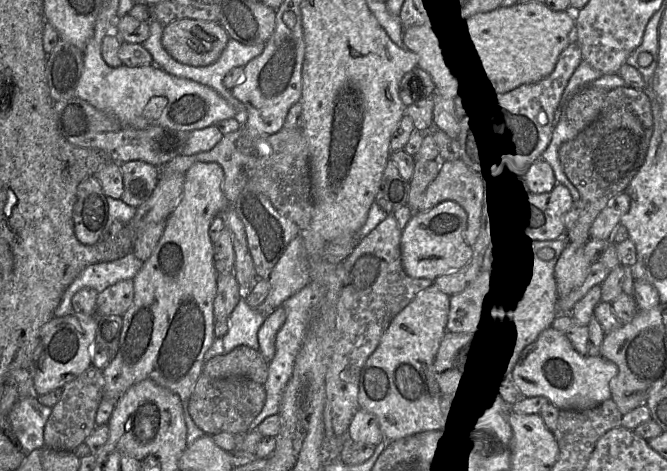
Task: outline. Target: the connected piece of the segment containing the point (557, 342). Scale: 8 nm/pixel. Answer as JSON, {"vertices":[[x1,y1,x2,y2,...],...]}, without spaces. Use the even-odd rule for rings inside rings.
{"vertices":[[550,327,520,356,510,382,523,398,542,396,560,410,584,410,611,398,610,381,617,373,615,363,601,356,580,355,564,334]]}

